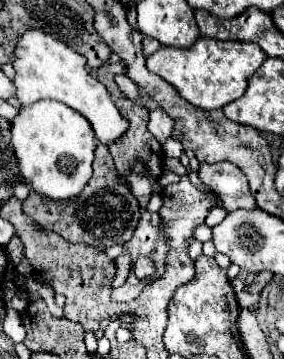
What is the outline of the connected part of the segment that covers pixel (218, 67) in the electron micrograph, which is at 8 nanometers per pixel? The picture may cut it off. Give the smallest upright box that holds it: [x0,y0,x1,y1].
[147,37,265,109]

